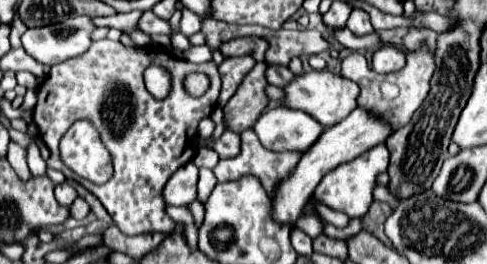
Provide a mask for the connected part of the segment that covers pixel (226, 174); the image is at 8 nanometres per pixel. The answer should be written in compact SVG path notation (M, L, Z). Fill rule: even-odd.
M252 129L242 133L242 151L232 159L222 159L214 167L218 181L238 181L244 175L254 175L260 179L268 197L274 195L276 185L284 181L292 169L298 165L300 155L294 151L274 153L260 145L260 139Z

